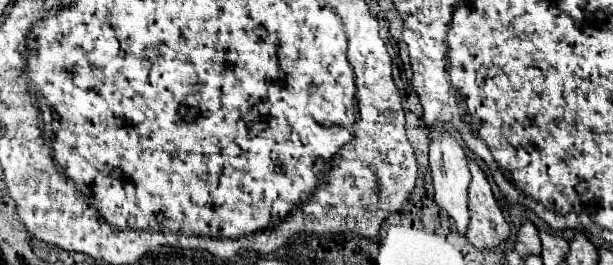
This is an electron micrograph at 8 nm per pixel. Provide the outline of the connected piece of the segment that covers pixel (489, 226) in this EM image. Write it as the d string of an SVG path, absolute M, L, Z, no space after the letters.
M469 159L467 165L471 171L471 185L469 185L471 219L467 239L477 249L491 249L509 237L509 223L503 219L503 213L491 193L483 169L473 159Z

